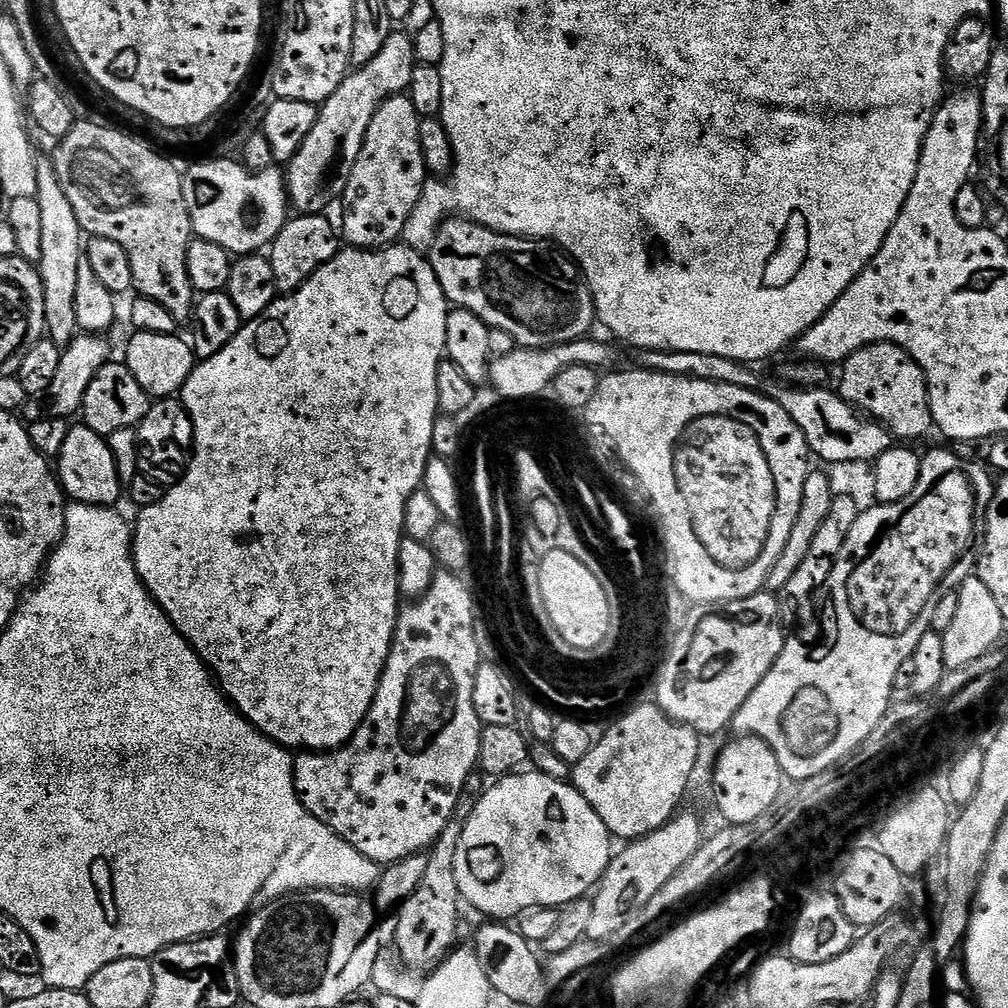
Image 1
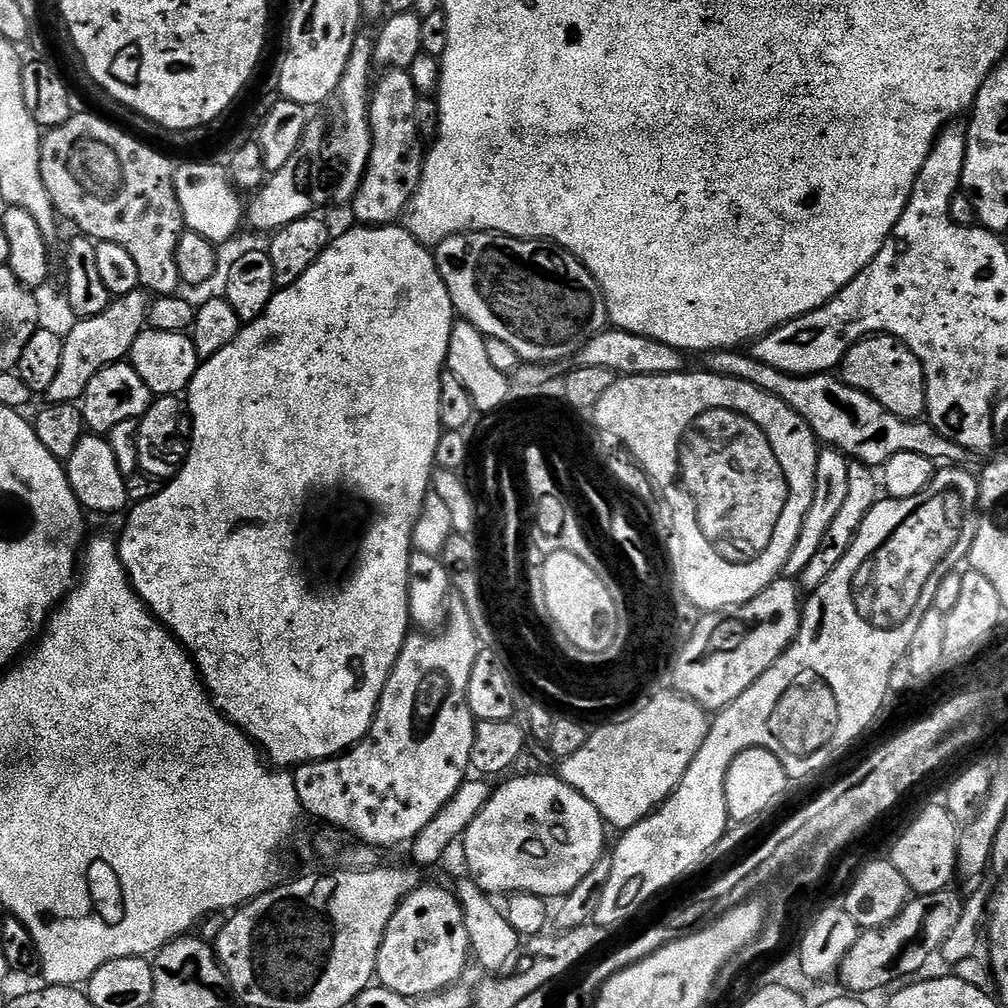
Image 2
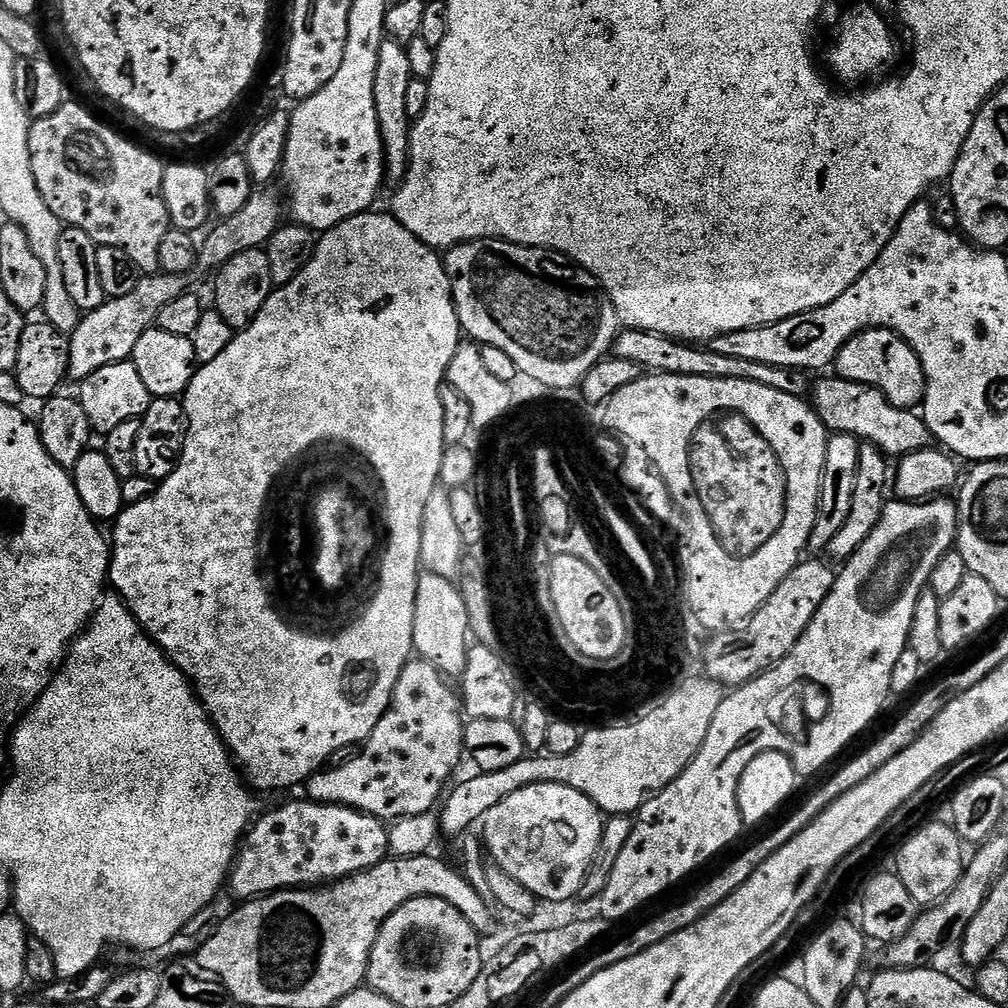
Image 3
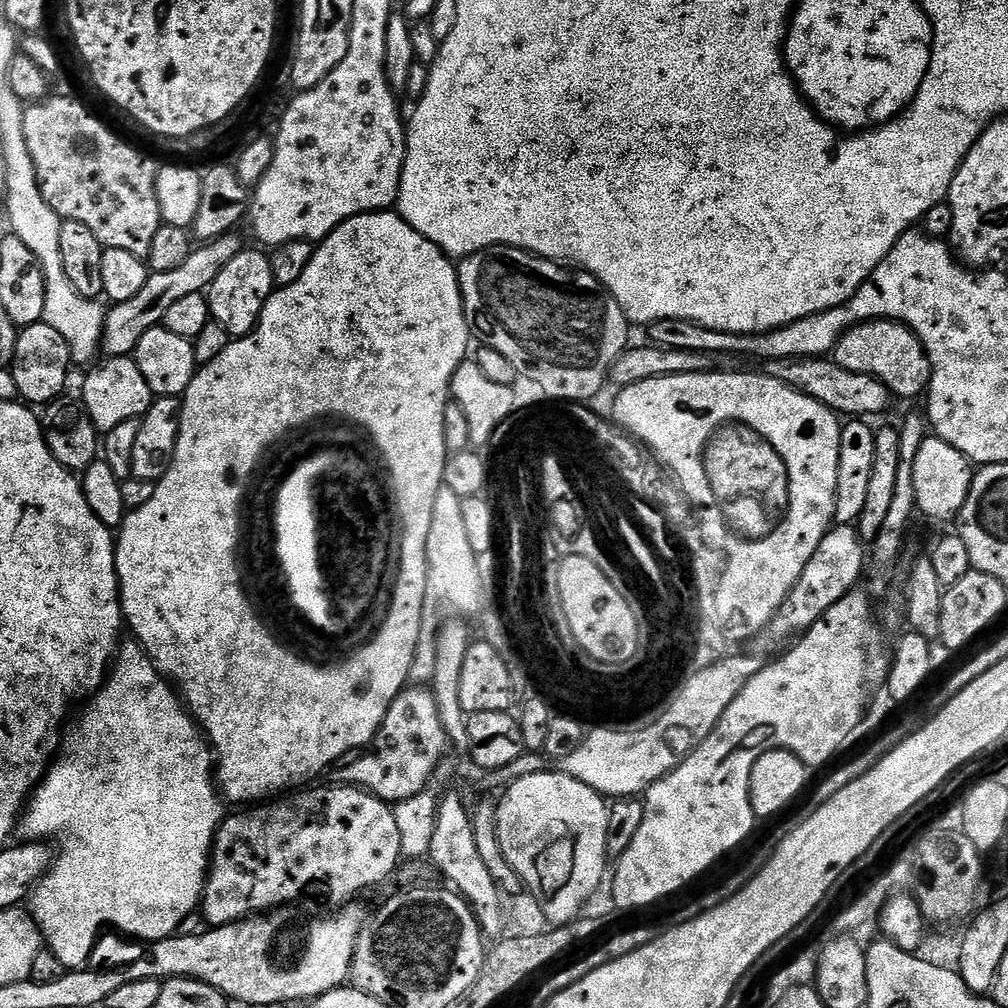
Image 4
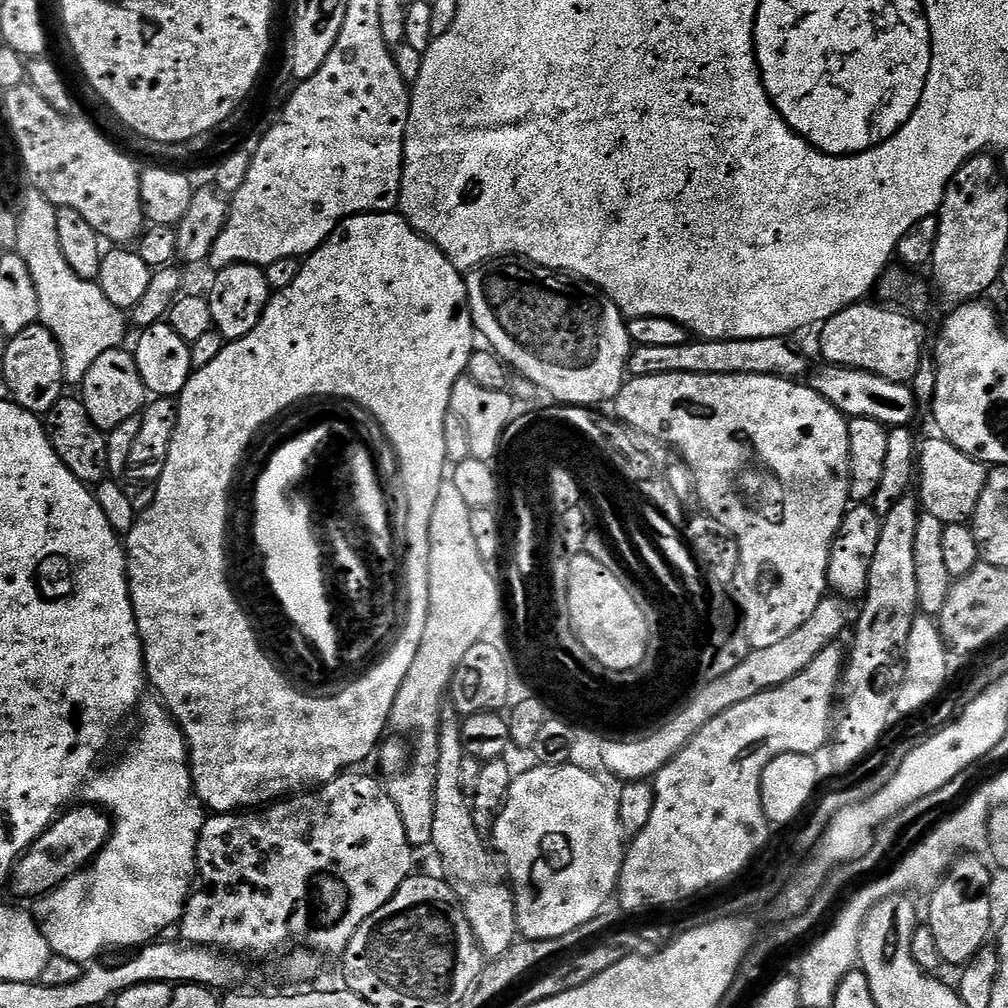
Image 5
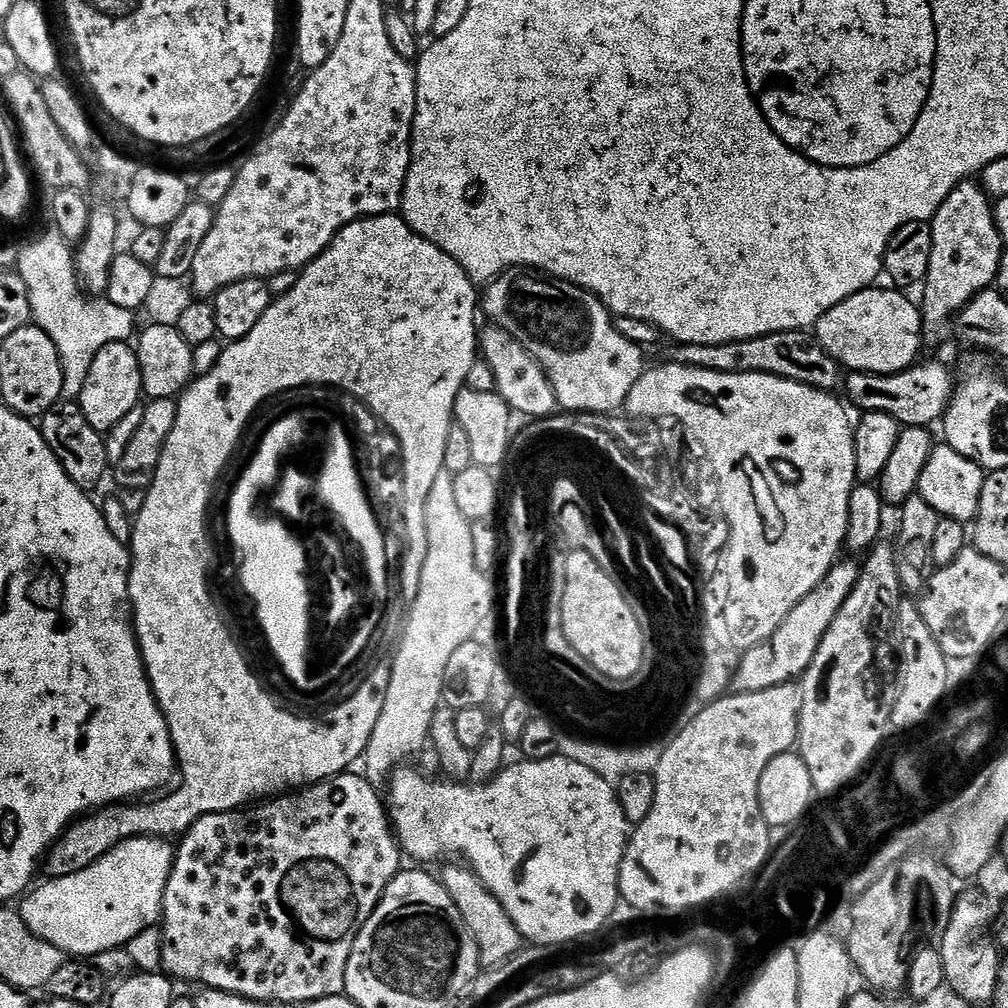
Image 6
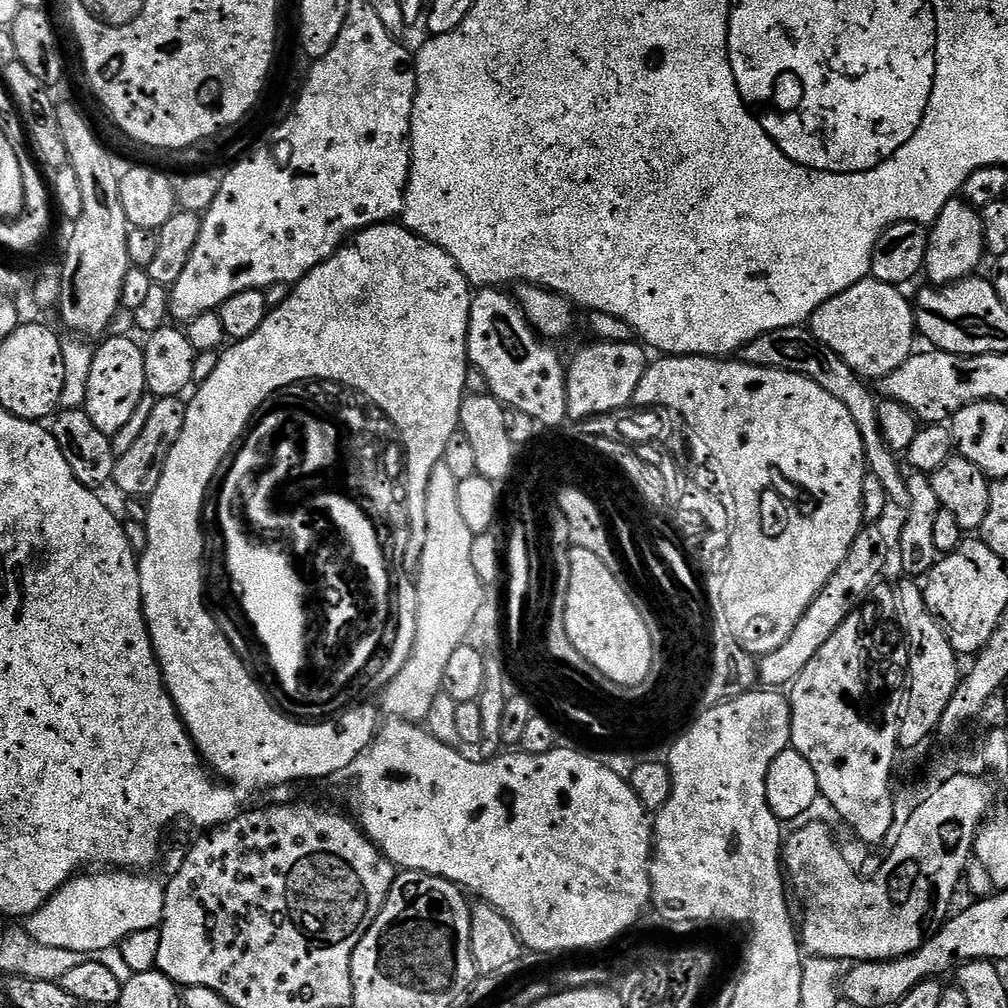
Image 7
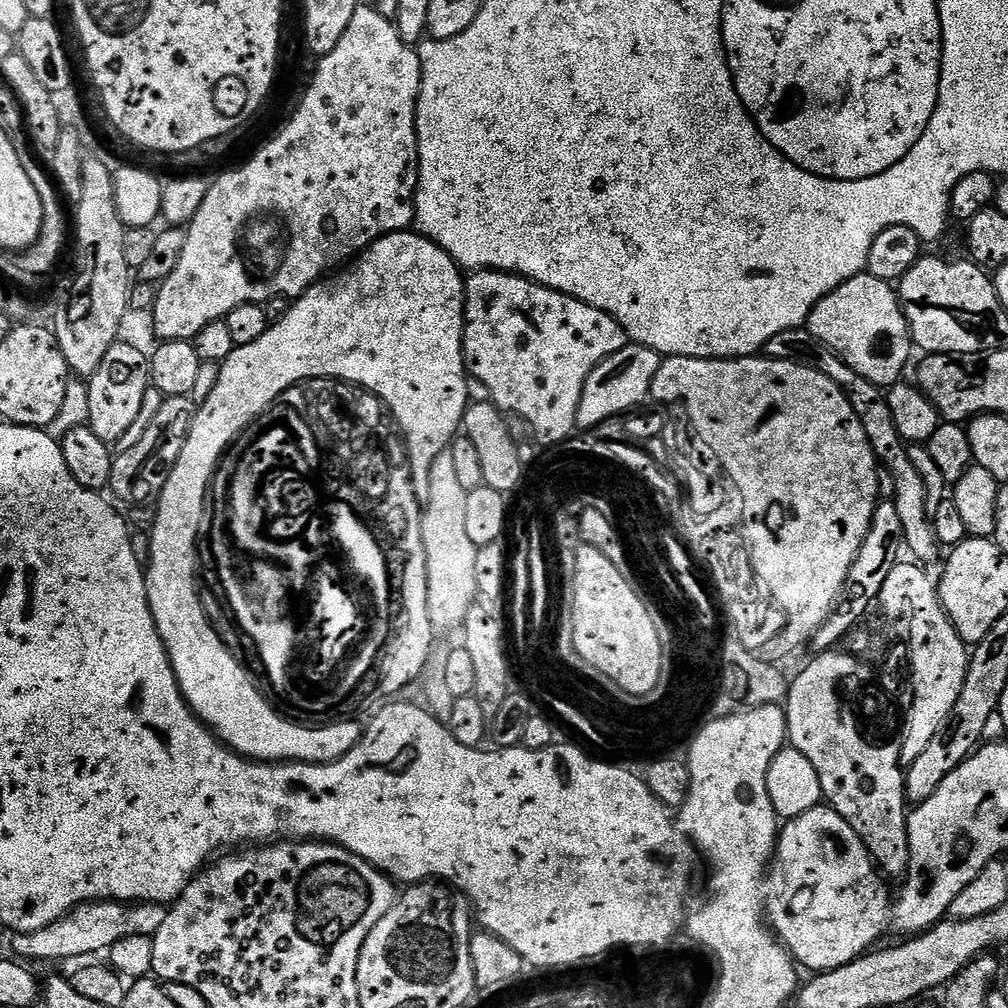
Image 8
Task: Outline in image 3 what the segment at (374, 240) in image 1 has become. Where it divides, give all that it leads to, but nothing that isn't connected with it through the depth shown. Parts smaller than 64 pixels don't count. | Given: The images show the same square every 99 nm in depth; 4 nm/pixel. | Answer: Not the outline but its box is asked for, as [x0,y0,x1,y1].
[374,39,414,181]

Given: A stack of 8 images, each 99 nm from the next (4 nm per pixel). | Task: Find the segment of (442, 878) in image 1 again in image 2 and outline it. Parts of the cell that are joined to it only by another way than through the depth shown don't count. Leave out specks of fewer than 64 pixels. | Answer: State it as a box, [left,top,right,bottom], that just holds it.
[375,883,473,998]

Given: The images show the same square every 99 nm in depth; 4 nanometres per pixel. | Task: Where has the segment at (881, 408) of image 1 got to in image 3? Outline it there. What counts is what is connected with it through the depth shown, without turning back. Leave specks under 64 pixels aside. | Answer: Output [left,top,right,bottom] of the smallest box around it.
[834,328,928,409]

